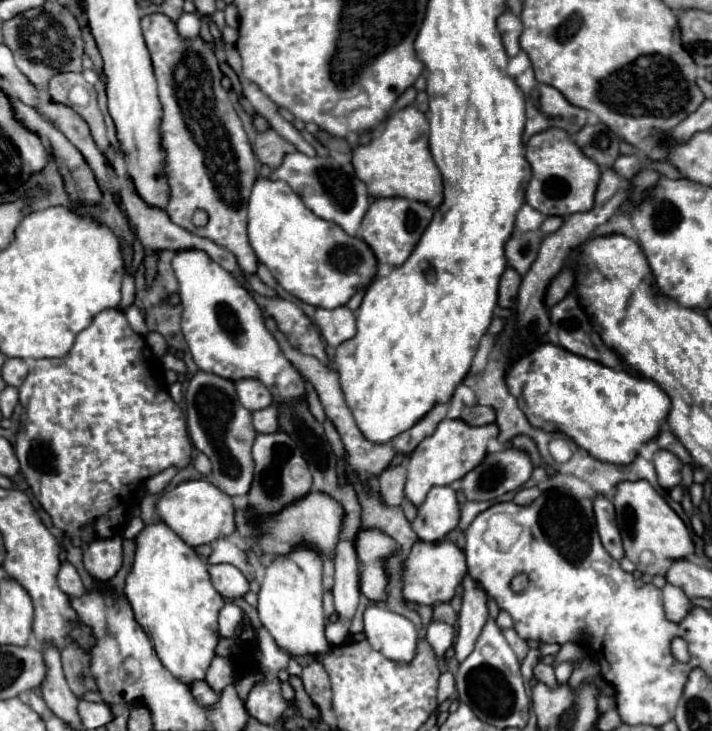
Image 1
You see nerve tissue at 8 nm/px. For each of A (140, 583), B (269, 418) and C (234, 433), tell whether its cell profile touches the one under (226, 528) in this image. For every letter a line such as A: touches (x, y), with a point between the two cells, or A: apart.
A: touches (177, 534)
B: apart
C: touches (221, 489)

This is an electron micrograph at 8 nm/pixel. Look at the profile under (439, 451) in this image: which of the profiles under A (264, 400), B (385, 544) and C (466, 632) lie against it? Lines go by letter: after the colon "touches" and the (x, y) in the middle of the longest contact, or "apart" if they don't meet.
A: apart
B: apart
C: apart

